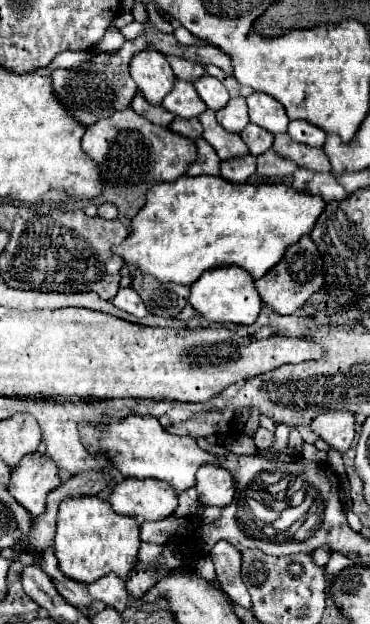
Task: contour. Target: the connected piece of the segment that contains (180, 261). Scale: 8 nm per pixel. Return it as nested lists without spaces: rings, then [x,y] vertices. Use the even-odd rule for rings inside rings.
[[[182,176],[174,182],[158,182],[148,190],[144,208],[132,220],[132,232],[114,250],[124,258],[126,264],[140,268],[142,272],[162,280],[178,284],[194,284],[202,272],[218,266],[242,266],[254,278],[262,278],[272,270],[304,234],[310,234],[326,202],[318,194],[308,194],[288,184],[250,184],[250,182],[228,182],[220,176]]]

